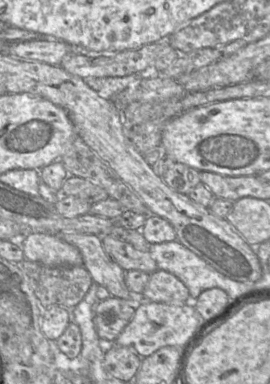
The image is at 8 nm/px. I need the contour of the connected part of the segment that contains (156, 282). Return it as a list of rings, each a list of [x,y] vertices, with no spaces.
[[[160,269],[150,274],[142,299],[169,305],[191,302],[189,290],[184,283],[175,275]]]

